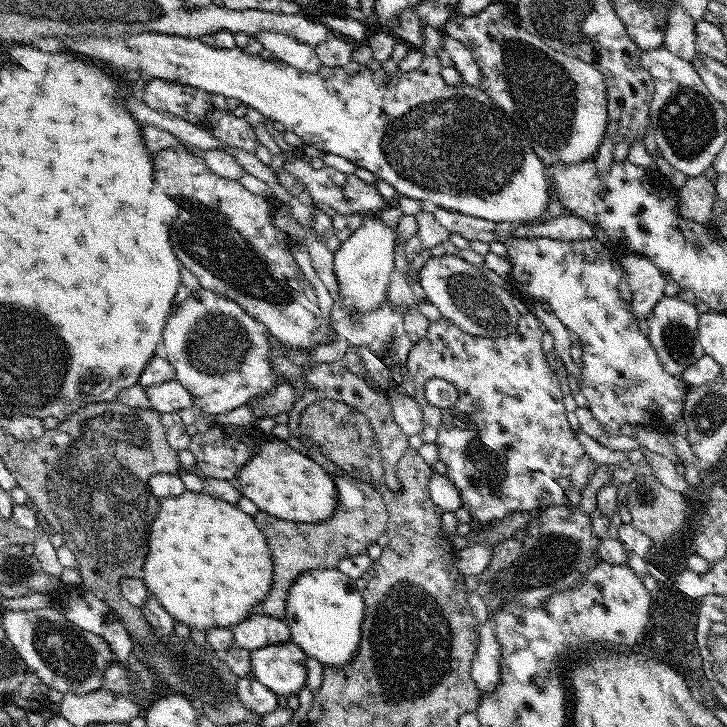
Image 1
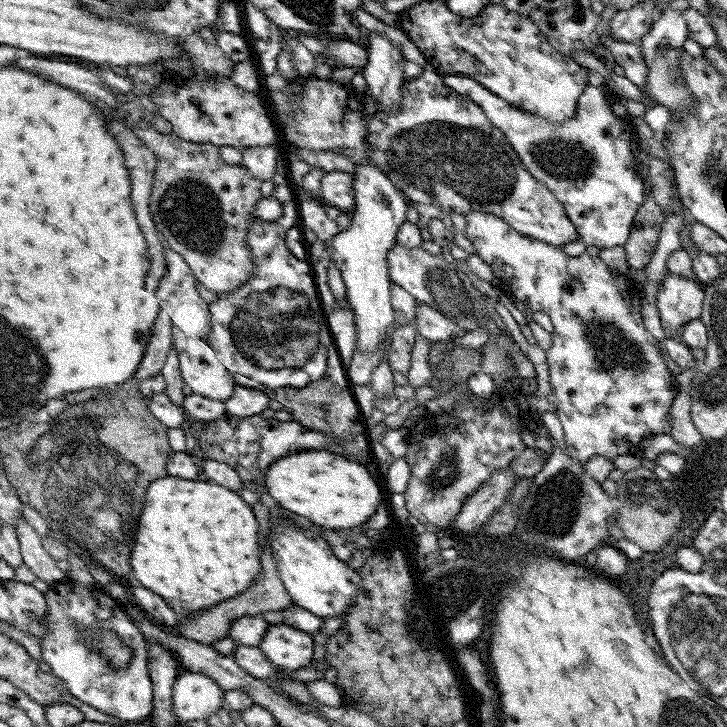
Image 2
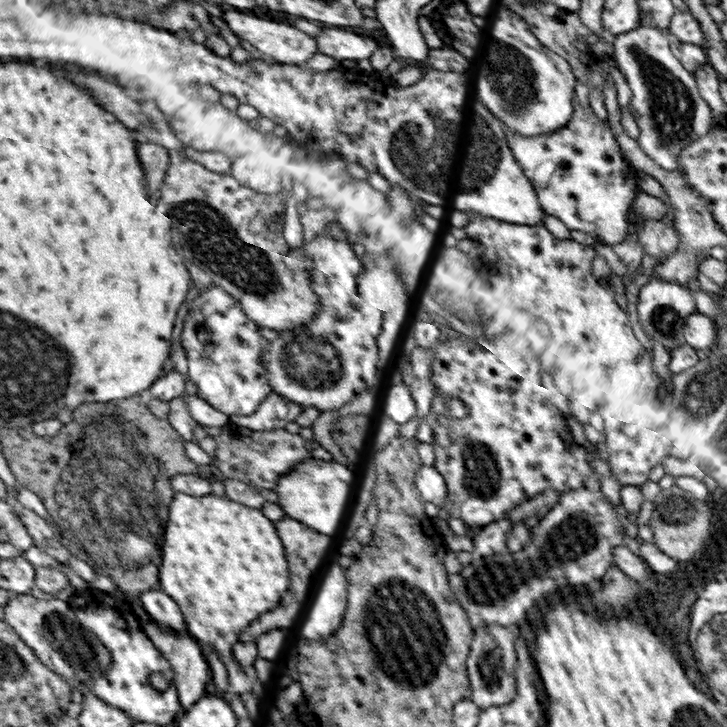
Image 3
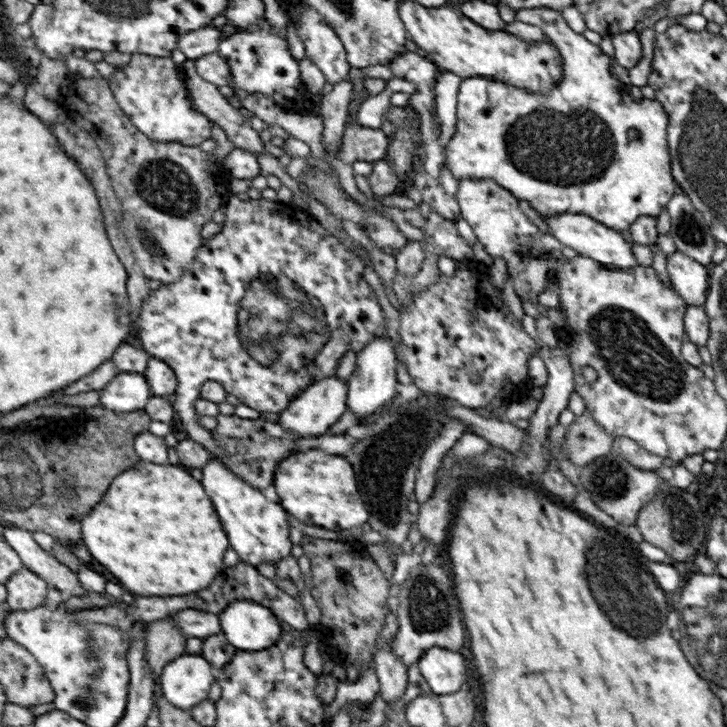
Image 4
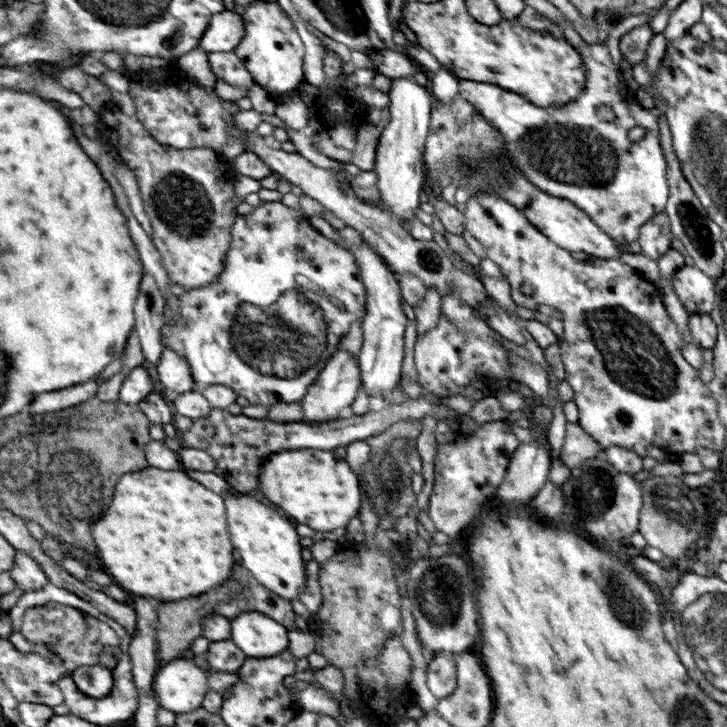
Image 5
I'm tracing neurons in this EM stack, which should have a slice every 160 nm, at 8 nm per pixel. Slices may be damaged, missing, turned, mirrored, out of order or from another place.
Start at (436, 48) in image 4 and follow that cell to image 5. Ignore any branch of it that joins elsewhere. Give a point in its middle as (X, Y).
(548, 71)

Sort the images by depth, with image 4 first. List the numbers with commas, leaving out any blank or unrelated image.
4, 5, 2, 3, 1

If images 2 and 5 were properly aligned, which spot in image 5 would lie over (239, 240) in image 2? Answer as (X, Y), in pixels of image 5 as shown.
(238, 250)

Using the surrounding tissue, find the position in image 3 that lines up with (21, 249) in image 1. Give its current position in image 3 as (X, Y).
(34, 252)

